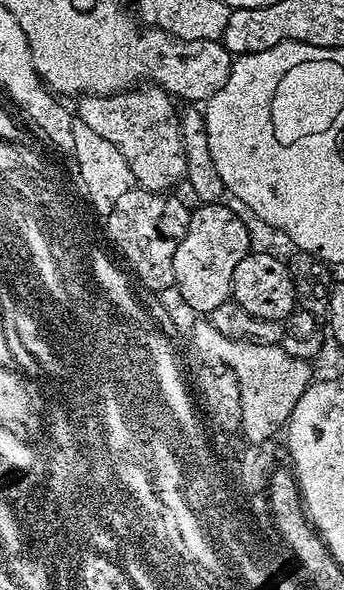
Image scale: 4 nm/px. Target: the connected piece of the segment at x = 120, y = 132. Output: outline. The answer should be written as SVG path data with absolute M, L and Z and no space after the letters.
M154 84L144 85L142 88L132 88L130 90L122 90L120 94L88 94L80 97L79 102L79 114L77 110L78 121L89 124L89 128L93 128L93 132L97 132L97 136L101 136L101 140L109 140L109 144L113 148L117 148L122 165L128 166L131 169L131 174L136 178L138 185L144 190L153 190L156 192L171 192L176 188L175 185L180 181L181 183L186 179L187 176L187 161L183 155L183 145L181 144L181 128L179 127L179 116L180 111L177 109L176 103L173 101L171 95L166 94L163 89Z

